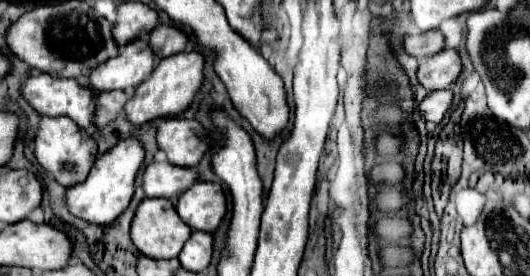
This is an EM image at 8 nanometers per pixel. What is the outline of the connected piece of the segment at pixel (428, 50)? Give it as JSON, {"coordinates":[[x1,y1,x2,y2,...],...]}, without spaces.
{"coordinates":[[430,30,418,36,408,36,406,42,406,52,416,56,416,58,428,58,432,54,438,54,444,50,444,34,440,30]]}

